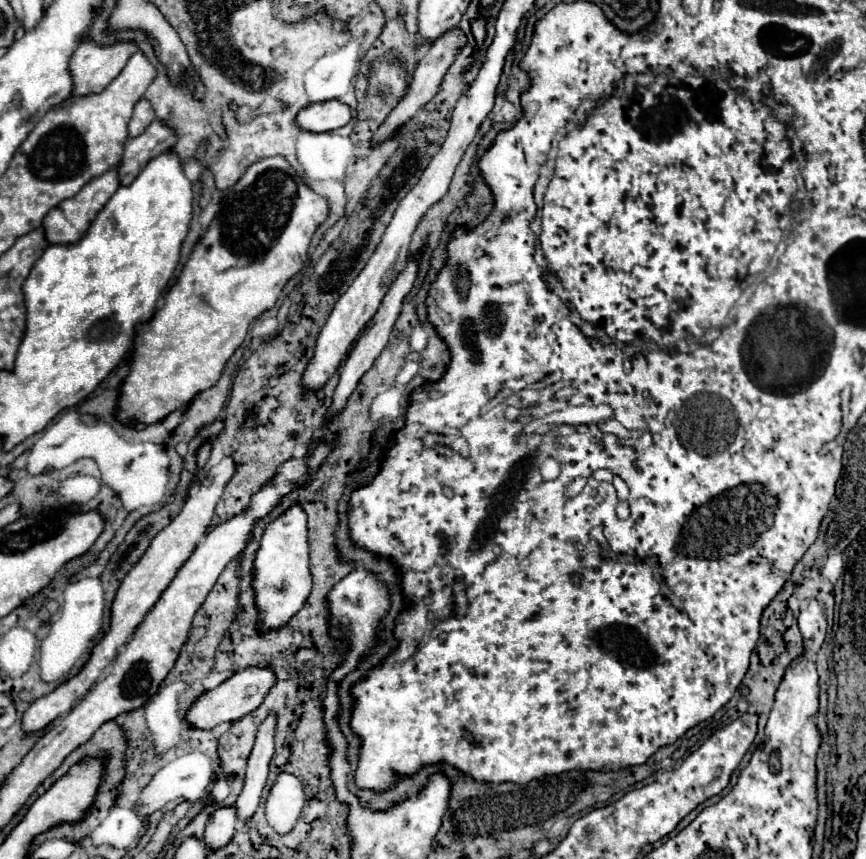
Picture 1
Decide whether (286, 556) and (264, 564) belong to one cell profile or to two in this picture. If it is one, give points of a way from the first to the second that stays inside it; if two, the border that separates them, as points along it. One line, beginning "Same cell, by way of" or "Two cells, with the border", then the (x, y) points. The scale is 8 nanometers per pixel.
Same cell, by way of (275, 564)

